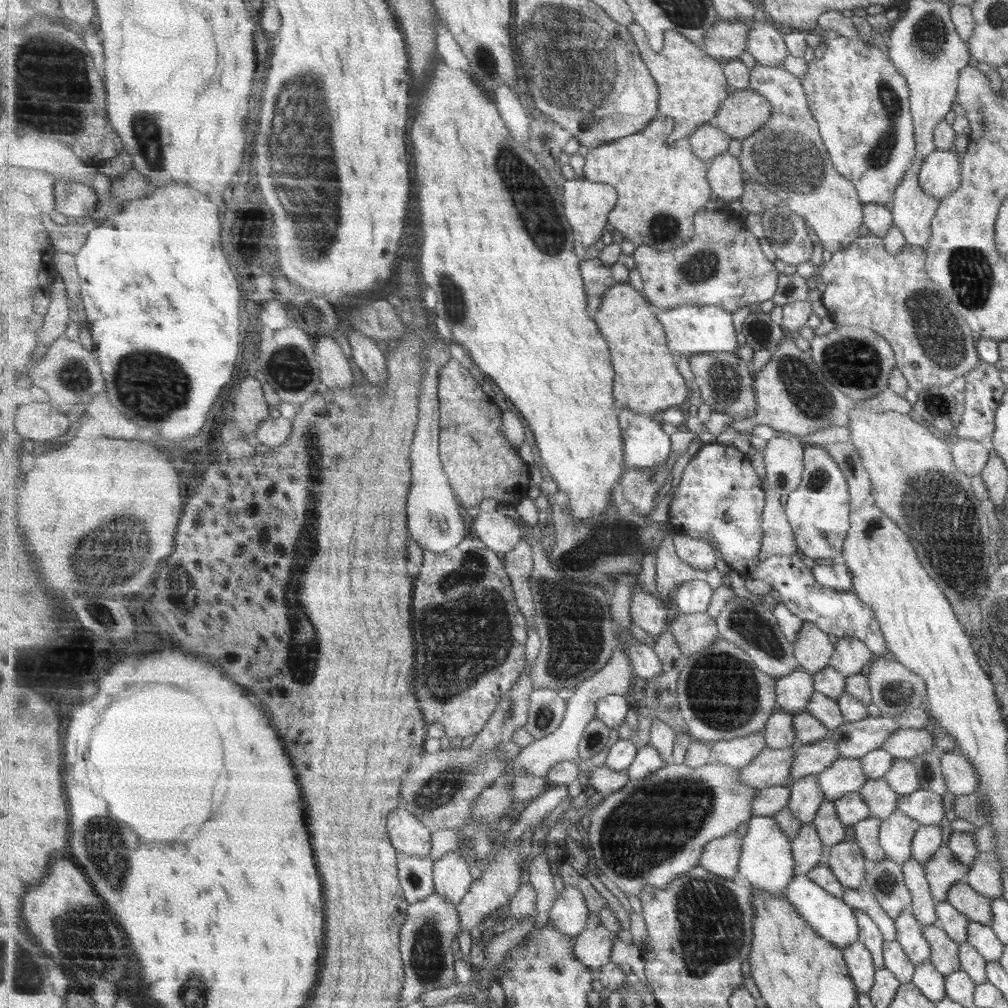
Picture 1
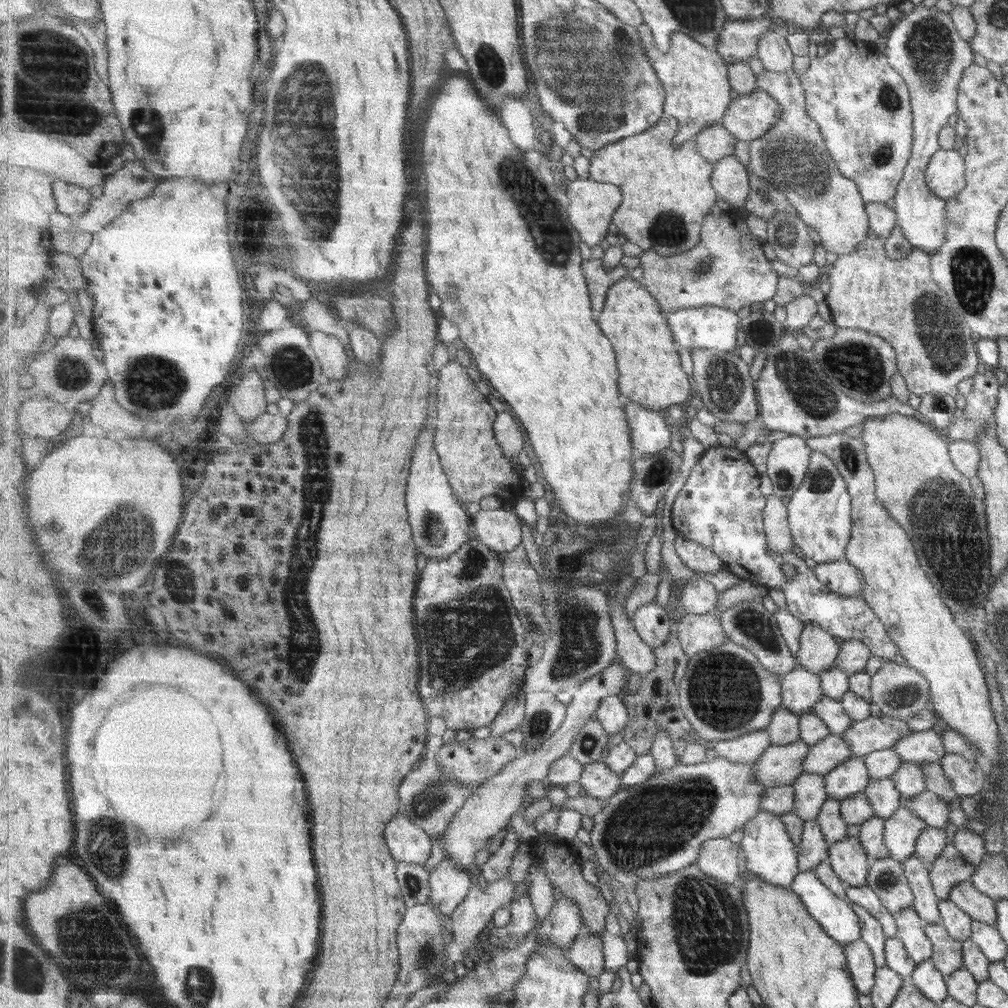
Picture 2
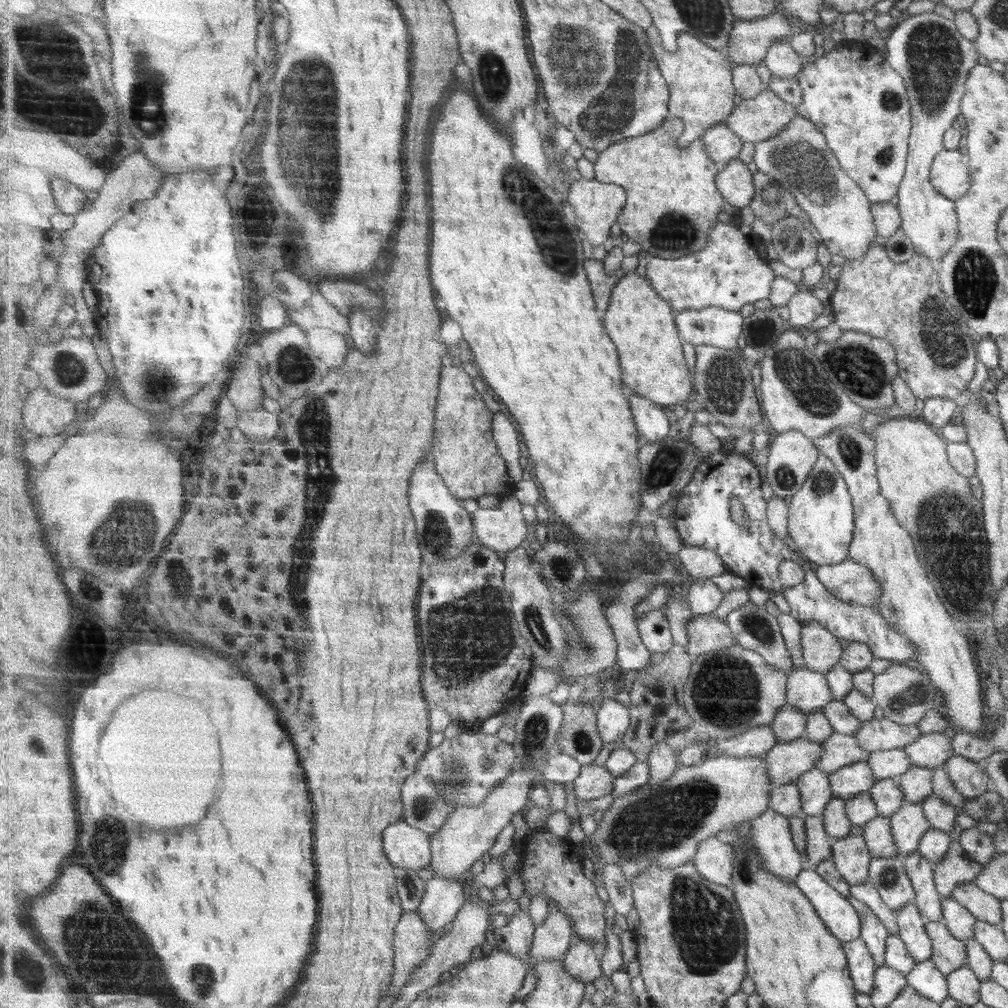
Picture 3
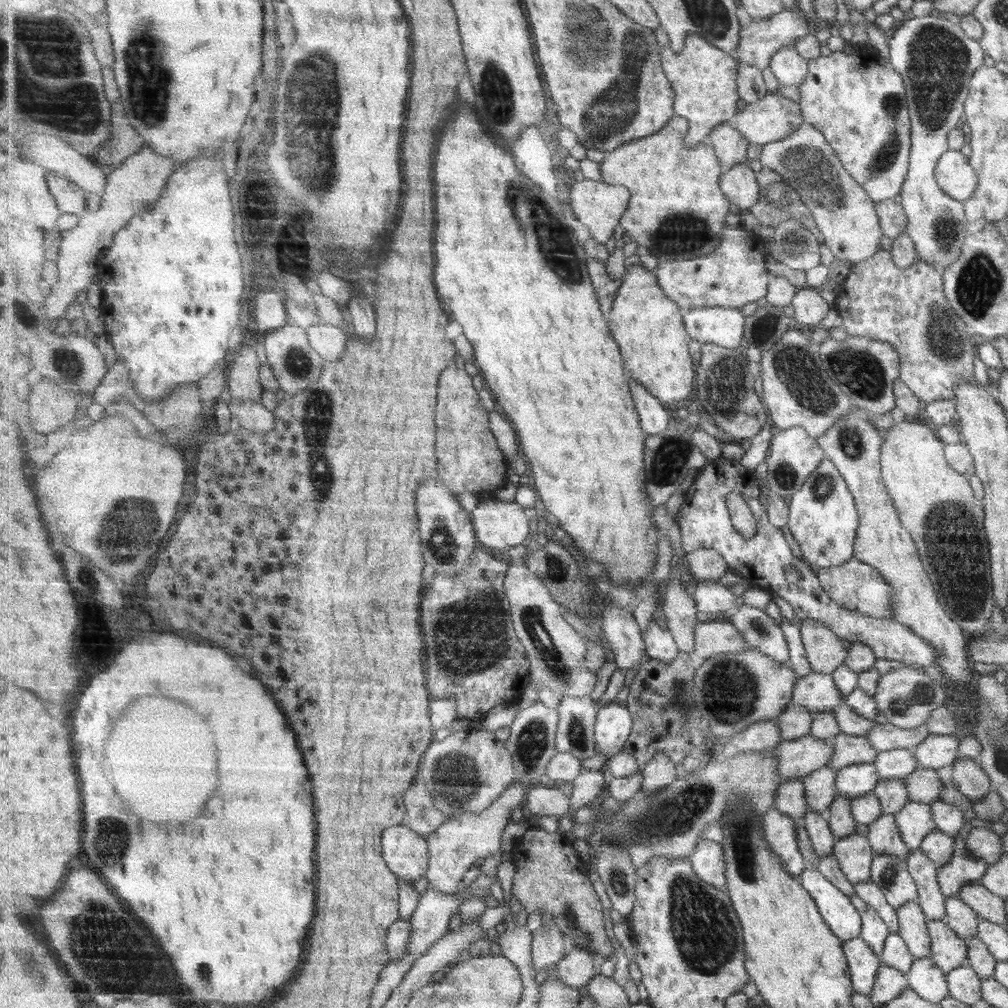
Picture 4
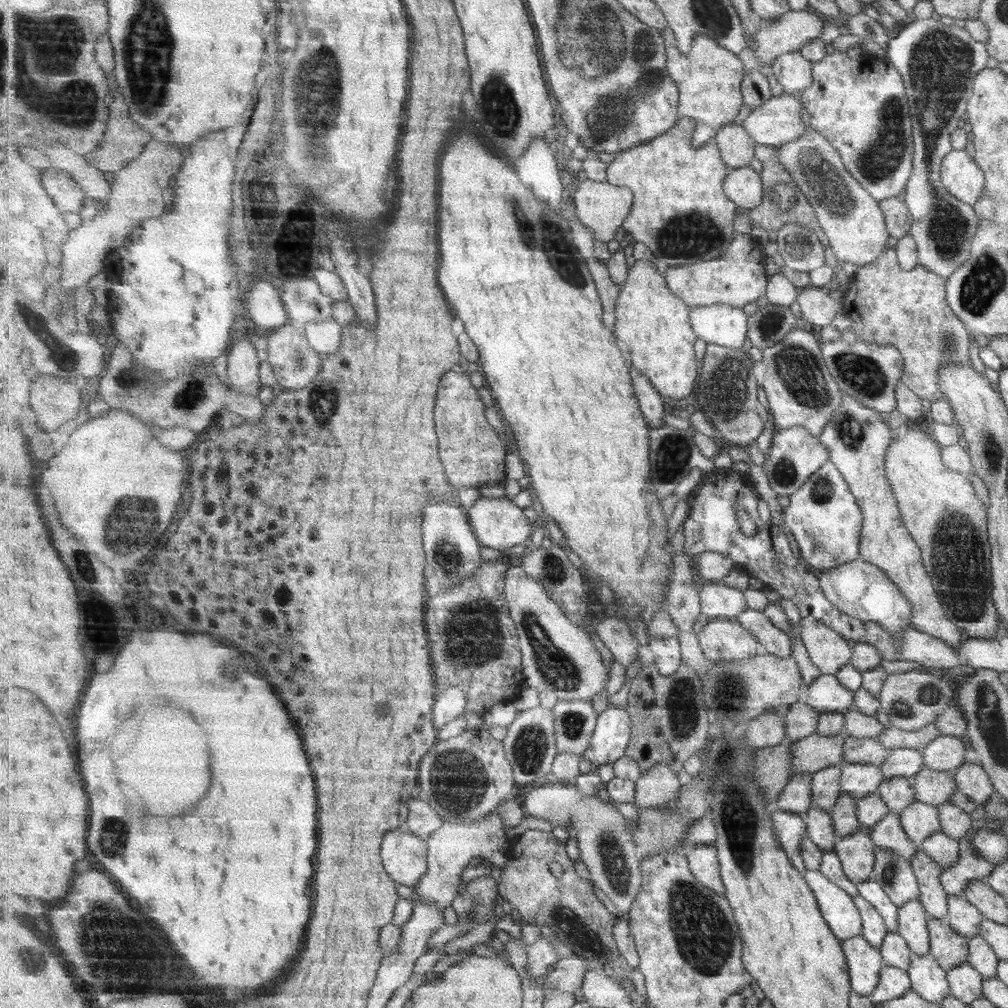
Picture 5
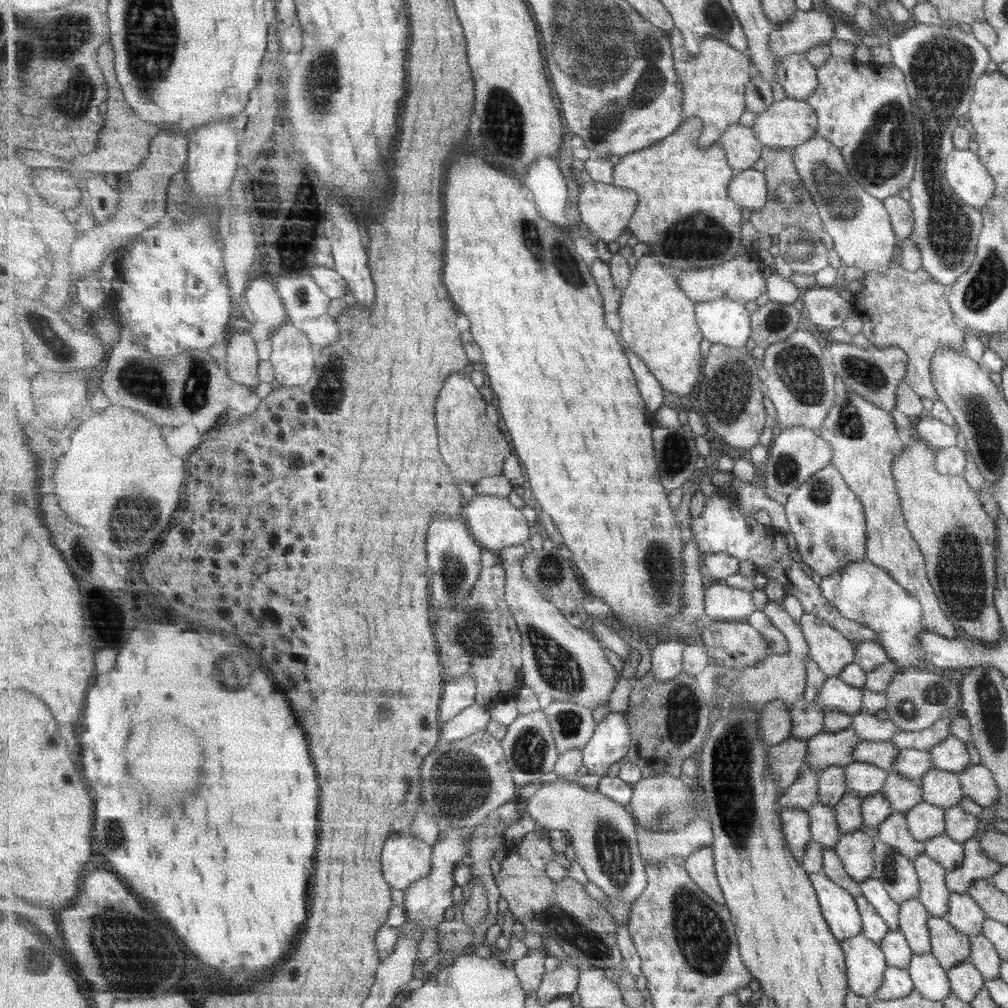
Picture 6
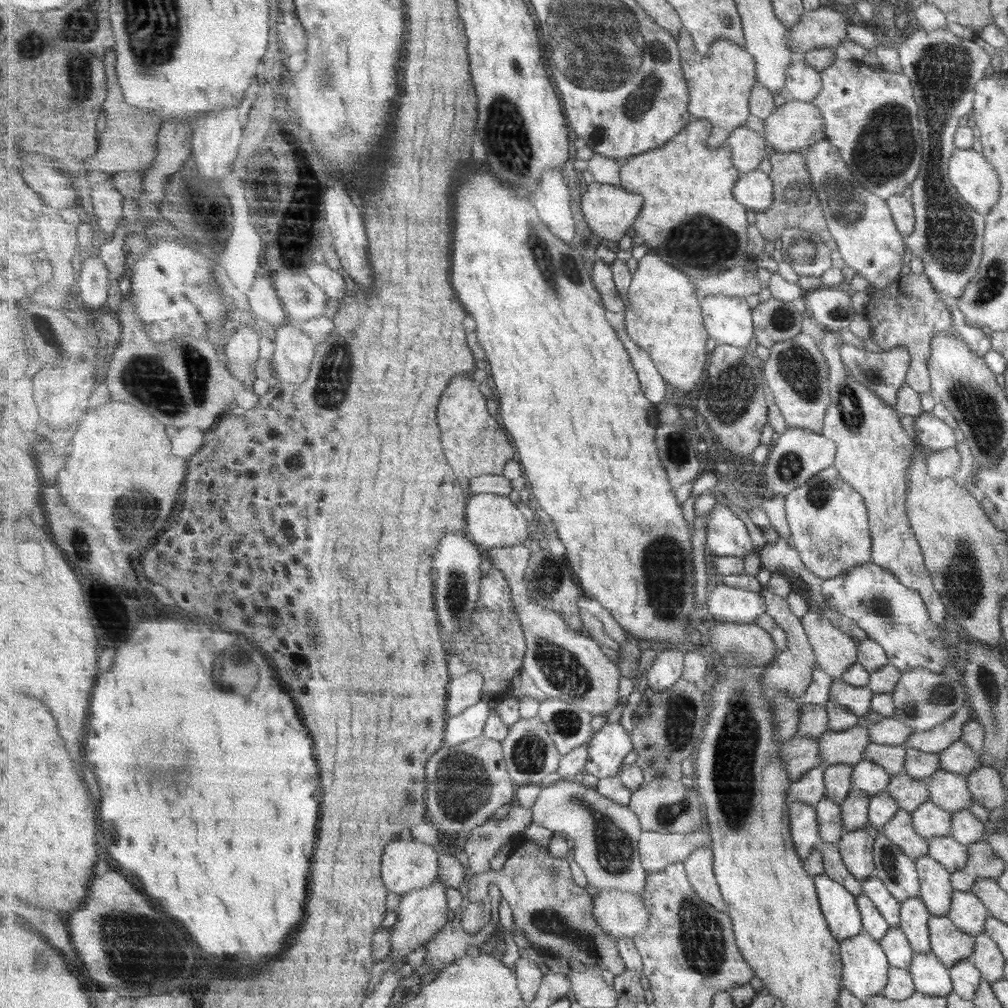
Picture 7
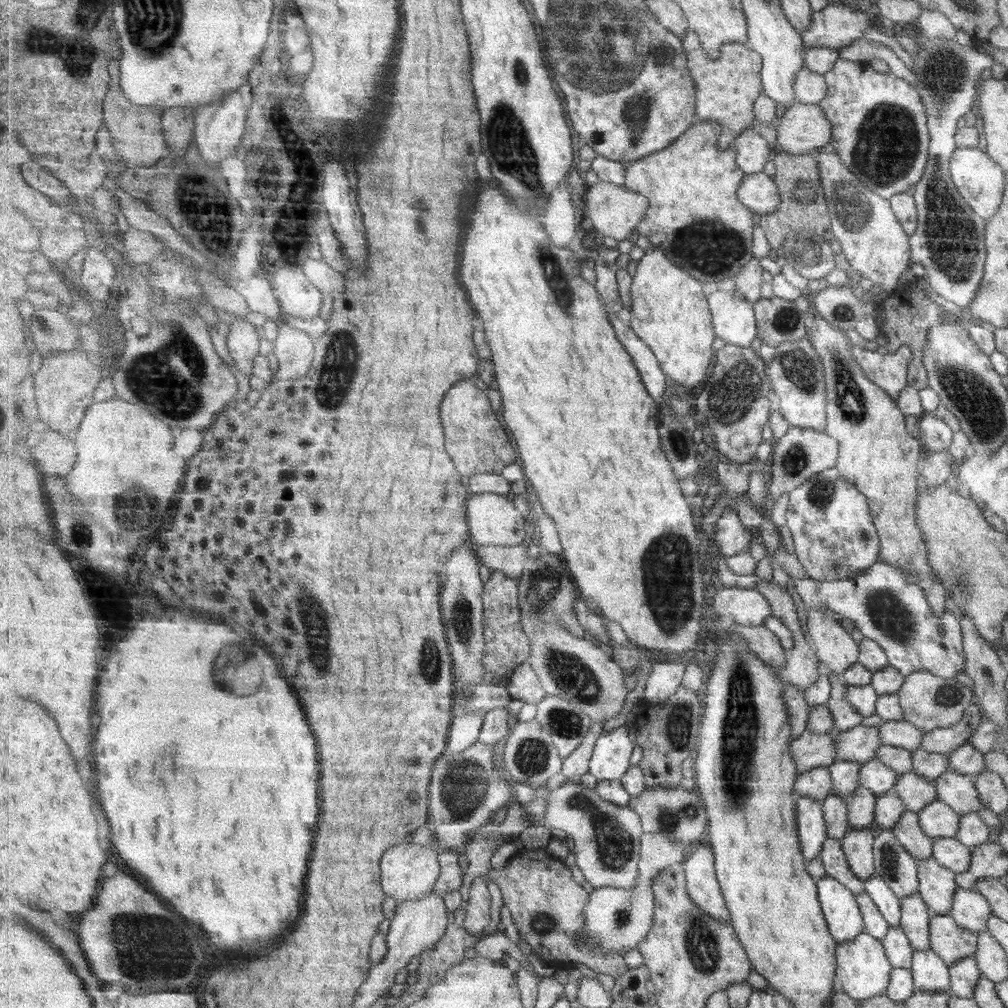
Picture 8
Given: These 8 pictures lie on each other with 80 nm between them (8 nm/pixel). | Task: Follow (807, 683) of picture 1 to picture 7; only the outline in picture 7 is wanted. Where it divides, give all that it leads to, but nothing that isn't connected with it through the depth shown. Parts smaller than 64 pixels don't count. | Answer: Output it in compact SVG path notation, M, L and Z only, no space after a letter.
M832 679L827 701L836 702L859 717L865 716L870 710L871 697L872 692L866 686L851 686L840 679Z

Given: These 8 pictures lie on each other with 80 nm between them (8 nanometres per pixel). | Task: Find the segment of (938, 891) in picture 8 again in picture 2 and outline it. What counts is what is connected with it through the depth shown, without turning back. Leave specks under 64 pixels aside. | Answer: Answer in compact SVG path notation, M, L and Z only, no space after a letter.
M915 856L905 858L902 872L913 896L912 910L926 923L941 925L937 910L939 900L934 896L932 886L927 878L927 867Z

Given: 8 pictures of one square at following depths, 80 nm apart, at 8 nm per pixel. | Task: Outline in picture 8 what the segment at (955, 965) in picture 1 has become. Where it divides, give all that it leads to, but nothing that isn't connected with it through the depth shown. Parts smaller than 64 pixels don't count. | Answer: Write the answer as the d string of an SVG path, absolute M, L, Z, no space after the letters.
M934 915L928 920L930 949L949 967L956 960L973 957L977 935L963 930L948 915Z

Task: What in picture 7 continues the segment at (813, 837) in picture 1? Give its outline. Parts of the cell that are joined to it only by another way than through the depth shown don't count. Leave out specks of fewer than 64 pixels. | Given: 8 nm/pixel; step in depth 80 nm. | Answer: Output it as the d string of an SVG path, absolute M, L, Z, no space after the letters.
M823 797L814 809L817 813L819 841L836 846L844 834L840 806Z

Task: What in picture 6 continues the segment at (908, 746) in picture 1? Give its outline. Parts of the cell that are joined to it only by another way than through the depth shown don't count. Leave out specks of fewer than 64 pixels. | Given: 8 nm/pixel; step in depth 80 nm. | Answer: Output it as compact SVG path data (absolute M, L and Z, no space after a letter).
M949 735L929 750L933 768L958 775L963 768L971 764L964 743Z

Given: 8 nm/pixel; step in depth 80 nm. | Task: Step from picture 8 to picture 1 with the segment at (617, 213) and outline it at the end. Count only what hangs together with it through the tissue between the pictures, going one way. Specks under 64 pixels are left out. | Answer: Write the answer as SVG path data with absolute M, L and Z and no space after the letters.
M573 178L563 184L565 194L565 216L575 232L581 234L585 246L593 246L603 238L610 212L618 203L618 189L611 184L577 180Z

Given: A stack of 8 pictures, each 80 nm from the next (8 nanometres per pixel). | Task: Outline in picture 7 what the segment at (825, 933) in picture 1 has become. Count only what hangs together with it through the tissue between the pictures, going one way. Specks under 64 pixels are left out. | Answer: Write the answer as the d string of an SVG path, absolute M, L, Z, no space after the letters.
M824 875L815 876L814 884L815 888L818 888L818 904L823 908L823 917L826 919L830 932L835 936L835 939L838 941L849 939L862 932L855 897L849 894L841 884L833 882L833 880Z

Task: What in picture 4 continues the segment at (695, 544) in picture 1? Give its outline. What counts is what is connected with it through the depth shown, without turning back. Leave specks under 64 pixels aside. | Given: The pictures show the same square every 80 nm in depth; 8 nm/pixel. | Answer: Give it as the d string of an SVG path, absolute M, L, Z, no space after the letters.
M700 548L695 552L687 552L689 570L697 580L719 580L731 570L725 557L717 550Z

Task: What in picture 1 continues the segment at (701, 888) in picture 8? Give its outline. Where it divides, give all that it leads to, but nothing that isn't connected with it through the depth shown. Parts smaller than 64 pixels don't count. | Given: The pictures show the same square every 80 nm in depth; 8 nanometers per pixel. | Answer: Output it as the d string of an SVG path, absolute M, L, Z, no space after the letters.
M737 832L713 840L702 852L700 866L726 880L739 881L739 862L743 844L744 838Z

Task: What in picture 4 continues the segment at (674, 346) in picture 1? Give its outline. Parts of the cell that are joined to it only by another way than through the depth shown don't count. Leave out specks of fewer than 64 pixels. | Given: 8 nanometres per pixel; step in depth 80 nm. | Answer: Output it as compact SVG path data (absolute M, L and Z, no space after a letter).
M727 307L692 308L684 315L687 332L700 343L718 344L730 349L741 349L746 317L740 309Z

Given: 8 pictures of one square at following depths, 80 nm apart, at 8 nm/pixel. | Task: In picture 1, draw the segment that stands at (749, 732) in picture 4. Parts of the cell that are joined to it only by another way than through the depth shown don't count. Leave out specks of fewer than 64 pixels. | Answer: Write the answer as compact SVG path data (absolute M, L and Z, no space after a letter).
M753 733L733 740L714 741L711 747L719 762L741 771L767 747L767 741L763 733Z

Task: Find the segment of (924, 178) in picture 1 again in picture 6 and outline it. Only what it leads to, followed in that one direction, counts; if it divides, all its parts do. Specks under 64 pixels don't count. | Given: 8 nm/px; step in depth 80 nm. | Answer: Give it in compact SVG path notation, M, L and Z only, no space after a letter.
M951 150L944 163L944 177L949 188L967 206L981 210L985 202L992 197L993 179L979 164L977 156L969 150Z

